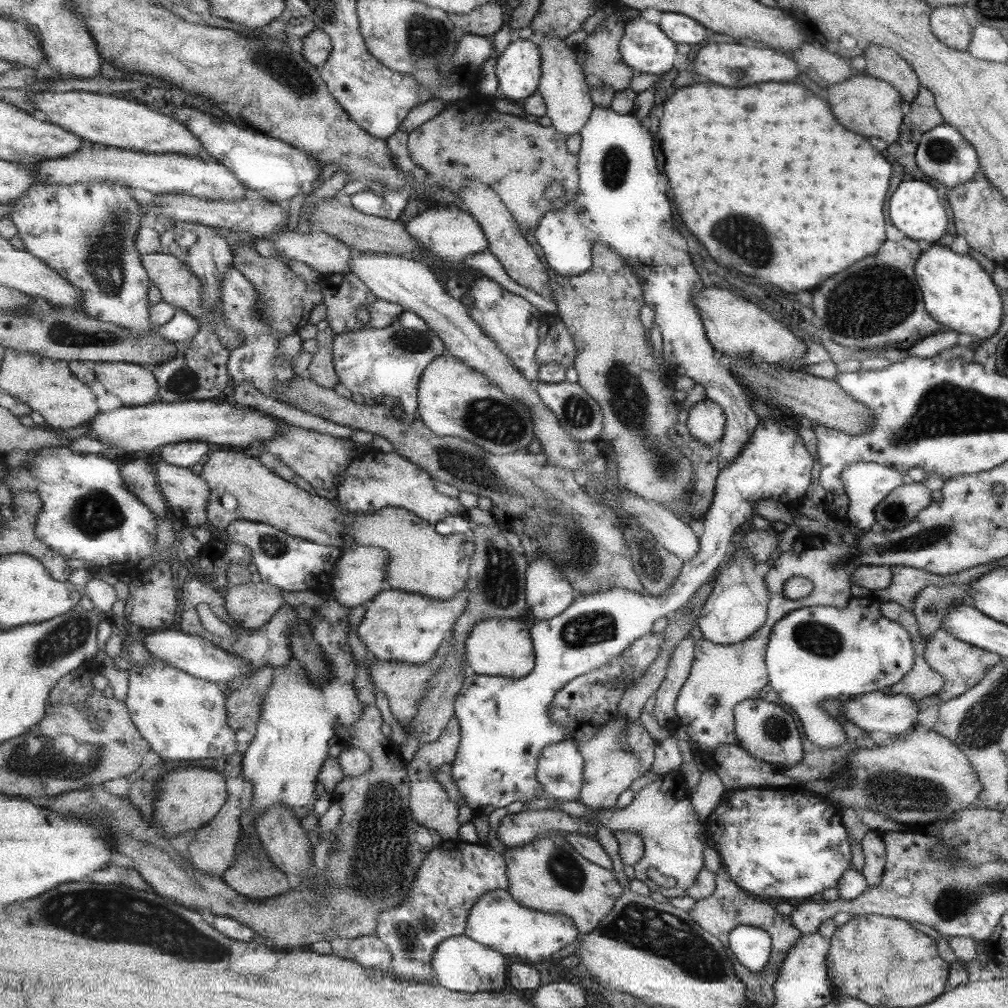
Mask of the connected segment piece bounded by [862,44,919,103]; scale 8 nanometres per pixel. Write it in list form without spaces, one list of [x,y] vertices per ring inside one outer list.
[[[872,44],[862,56],[866,62],[864,74],[886,81],[901,94],[903,101],[910,103],[918,96],[919,86],[915,72],[897,52]]]

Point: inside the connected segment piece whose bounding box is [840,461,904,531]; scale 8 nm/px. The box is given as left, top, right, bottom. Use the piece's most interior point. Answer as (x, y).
(866, 483)

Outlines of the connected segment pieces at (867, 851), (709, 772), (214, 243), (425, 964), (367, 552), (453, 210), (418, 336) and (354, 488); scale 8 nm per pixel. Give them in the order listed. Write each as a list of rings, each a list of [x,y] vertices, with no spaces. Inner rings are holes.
[[[869,829],[864,835],[860,841],[864,856],[861,873],[868,885],[876,885],[883,874],[886,850],[876,831]]]
[[[711,768],[701,772],[695,792],[689,795],[690,806],[698,815],[698,820],[704,822],[712,814],[726,794],[721,779]]]
[[[155,215],[153,229],[161,233],[161,252],[179,257],[202,280],[202,302],[206,310],[212,310],[222,300],[225,275],[234,268],[235,254],[227,238],[205,224],[177,221],[165,215]]]
[[[460,839],[444,841],[443,845],[434,848],[434,850],[431,851],[429,855],[427,855],[427,858],[423,861],[422,867],[418,870],[418,878],[415,879],[414,883],[411,885],[408,897],[401,904],[398,904],[398,907],[383,913],[381,918],[378,920],[378,928],[376,934],[383,942],[385,942],[385,944],[387,944],[387,946],[389,946],[389,950],[392,952],[394,958],[393,970],[391,972],[397,975],[400,979],[407,979],[408,981],[415,981],[418,983],[436,984],[436,974],[432,965],[432,956],[436,951],[436,946],[439,946],[439,944],[441,944],[441,942],[443,942],[443,940],[445,940],[447,937],[464,934],[471,909],[484,894],[499,888],[508,890],[509,885],[510,878],[508,875],[508,864],[503,852],[495,852],[495,850],[492,850],[489,846],[484,846],[481,844],[468,844],[467,842],[464,842]]]
[[[354,546],[342,549],[330,584],[333,588],[333,598],[343,604],[343,607],[353,608],[365,606],[375,599],[377,594],[387,586],[387,565],[389,565],[389,551],[376,546]]]
[[[441,204],[424,208],[416,217],[409,219],[406,226],[407,232],[418,240],[418,244],[442,262],[462,262],[465,258],[490,248],[490,241],[479,222],[459,206]]]
[[[404,313],[387,328],[350,330],[336,334],[333,365],[340,382],[353,394],[363,395],[370,403],[399,399],[407,418],[418,418],[418,386],[422,374],[445,352],[444,340],[418,313]]]
[[[375,451],[370,456],[353,460],[346,470],[346,477],[338,486],[337,500],[343,507],[356,514],[370,514],[381,508],[406,508],[429,524],[450,516],[466,516],[465,509],[457,497],[441,495],[435,488],[434,476],[397,452]]]

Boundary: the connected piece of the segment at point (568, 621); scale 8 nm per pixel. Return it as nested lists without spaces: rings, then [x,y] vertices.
[[[761,420],[739,456],[724,465],[715,481],[713,502],[709,510],[701,516],[704,529],[698,538],[697,555],[684,562],[678,579],[664,594],[662,593],[659,597],[649,594],[633,596],[633,592],[625,588],[609,588],[607,592],[577,596],[575,603],[555,619],[535,619],[530,632],[531,637],[534,638],[536,667],[529,676],[511,679],[510,677],[485,676],[474,672],[467,674],[462,691],[455,702],[456,717],[460,720],[462,728],[462,741],[458,748],[458,755],[451,764],[451,777],[470,809],[487,814],[497,808],[511,806],[513,802],[532,805],[542,803],[545,792],[544,786],[538,779],[540,756],[548,746],[566,738],[566,730],[562,724],[555,724],[550,717],[551,702],[555,702],[557,693],[578,676],[613,662],[631,643],[650,634],[649,630],[652,629],[649,628],[649,624],[653,624],[657,617],[670,617],[679,607],[687,604],[694,597],[695,592],[707,583],[707,580],[718,571],[719,565],[723,564],[727,556],[731,554],[734,536],[739,526],[753,514],[756,500],[773,499],[785,503],[805,496],[809,486],[811,456],[803,448],[801,438],[793,434],[793,430],[787,430],[787,427],[789,423],[786,422],[779,424],[774,420]]]

